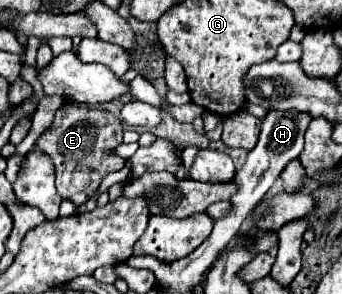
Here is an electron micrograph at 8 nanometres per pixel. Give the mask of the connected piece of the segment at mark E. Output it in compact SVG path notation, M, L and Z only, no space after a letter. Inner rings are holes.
M66 102L56 110L52 126L40 134L36 148L52 158L56 166L56 188L62 198L70 198L76 206L82 206L96 192L106 174L124 168L124 160L114 154L114 148L122 144L122 132L122 122L110 118L104 110L92 110L74 102Z

